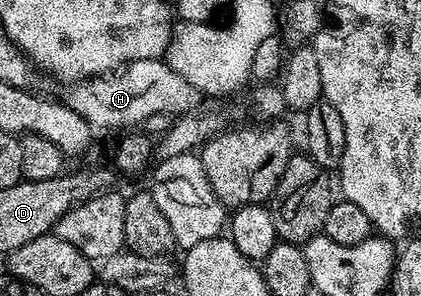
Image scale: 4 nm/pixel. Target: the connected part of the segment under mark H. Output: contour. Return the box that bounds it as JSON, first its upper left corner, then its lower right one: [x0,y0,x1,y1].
[64,59,204,131]

